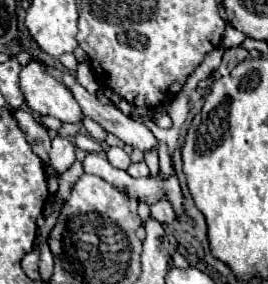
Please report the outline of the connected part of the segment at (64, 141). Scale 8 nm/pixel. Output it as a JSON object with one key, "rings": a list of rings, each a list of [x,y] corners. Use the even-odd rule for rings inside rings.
{"rings":[[[55,136],[51,140],[51,150],[49,150],[49,158],[51,158],[51,166],[61,174],[65,172],[73,160],[75,160],[75,144],[69,138],[61,138]]]}

